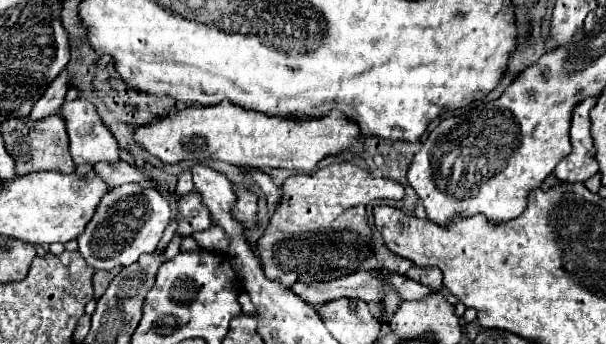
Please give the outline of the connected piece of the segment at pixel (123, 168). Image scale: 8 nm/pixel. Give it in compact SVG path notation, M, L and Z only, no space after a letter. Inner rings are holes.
M104 161L94 165L94 169L104 177L104 181L112 187L118 187L118 185L124 185L124 183L136 183L136 185L142 185L142 189L146 187L154 187L154 189L160 189L158 183L154 183L148 175L144 175L138 167L130 165L128 161L114 161L114 165L106 165Z

